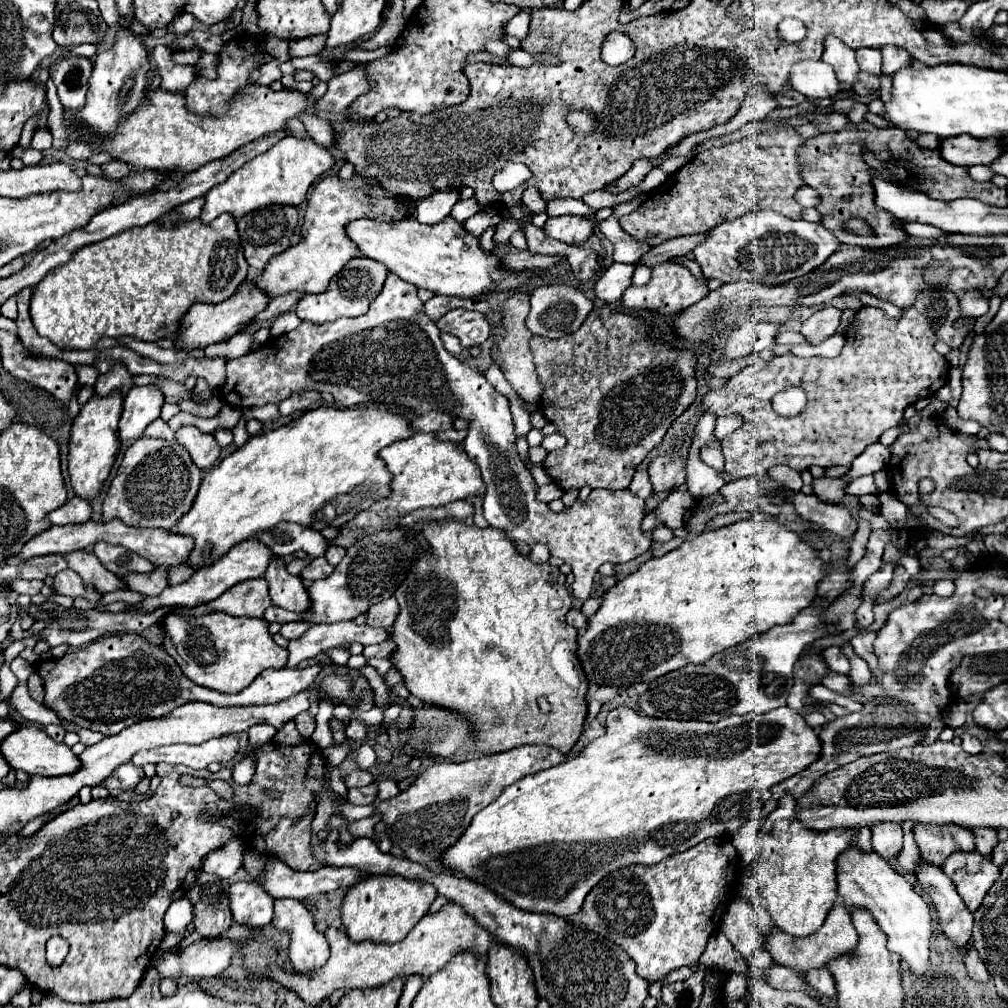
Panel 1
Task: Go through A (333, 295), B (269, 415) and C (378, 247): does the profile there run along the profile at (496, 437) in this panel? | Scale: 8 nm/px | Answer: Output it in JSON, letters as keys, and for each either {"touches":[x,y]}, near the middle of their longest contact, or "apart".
{"A":{"touches":[350,316]},"B":{"touches":[260,405]},"C":{"touches":[403,278]}}

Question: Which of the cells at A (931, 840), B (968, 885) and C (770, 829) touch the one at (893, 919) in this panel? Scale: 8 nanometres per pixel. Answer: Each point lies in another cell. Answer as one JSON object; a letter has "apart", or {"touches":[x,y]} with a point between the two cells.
{"A":"apart","B":"apart","C":{"touches":[835,867]}}

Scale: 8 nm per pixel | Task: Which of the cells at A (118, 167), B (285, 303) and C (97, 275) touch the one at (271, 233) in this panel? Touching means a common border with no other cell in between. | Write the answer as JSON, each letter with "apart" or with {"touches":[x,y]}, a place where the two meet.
{"A":"apart","B":"apart","C":{"touches":[241,244]}}

